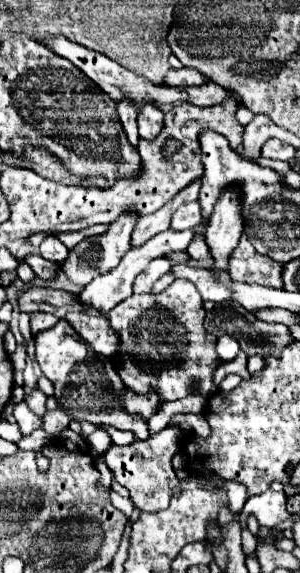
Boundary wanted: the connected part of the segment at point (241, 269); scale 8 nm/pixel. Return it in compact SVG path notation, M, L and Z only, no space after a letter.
M241 236L235 252L231 254L227 272L235 282L283 288L281 270L283 270L281 262L275 262L269 256L257 254L251 242L247 240L247 236Z

